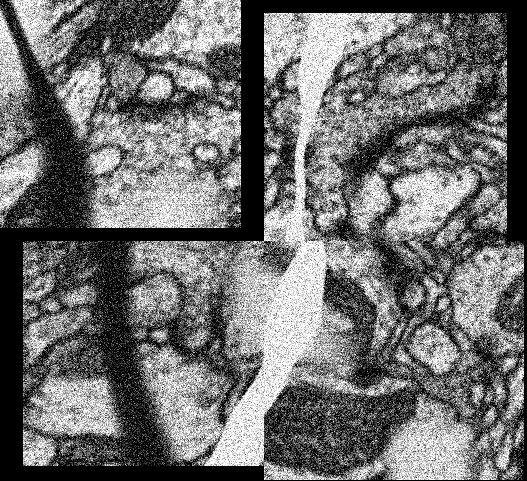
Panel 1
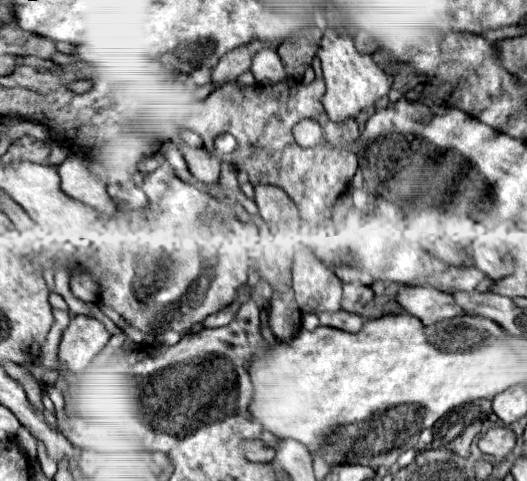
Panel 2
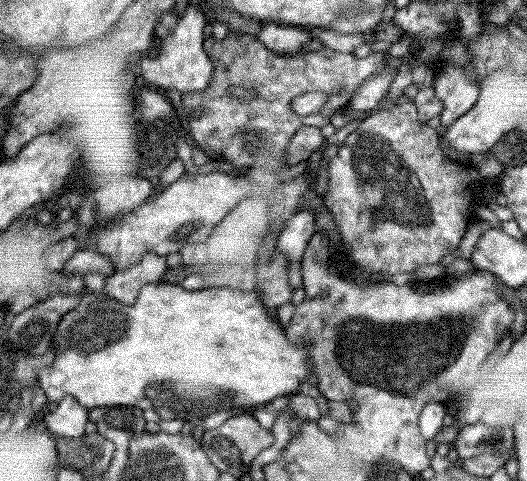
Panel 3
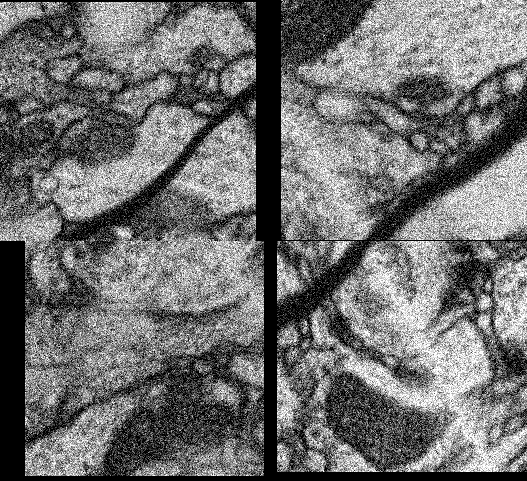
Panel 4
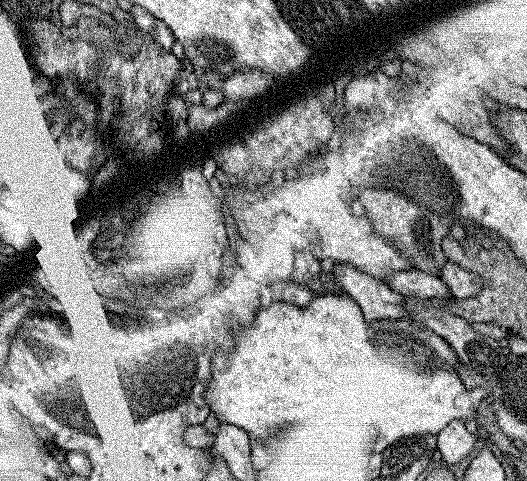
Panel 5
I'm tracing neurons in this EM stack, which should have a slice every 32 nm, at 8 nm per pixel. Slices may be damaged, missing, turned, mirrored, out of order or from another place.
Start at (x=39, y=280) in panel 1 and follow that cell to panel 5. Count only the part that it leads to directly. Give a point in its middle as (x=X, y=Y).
(x=462, y=284)

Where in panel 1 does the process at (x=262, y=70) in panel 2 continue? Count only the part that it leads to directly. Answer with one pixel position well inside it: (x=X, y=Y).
(x=158, y=89)

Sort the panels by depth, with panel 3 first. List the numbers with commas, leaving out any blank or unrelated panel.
3, 4, 5, 2, 1

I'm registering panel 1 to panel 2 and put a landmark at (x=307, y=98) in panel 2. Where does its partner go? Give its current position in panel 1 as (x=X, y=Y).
(x=110, y=125)

